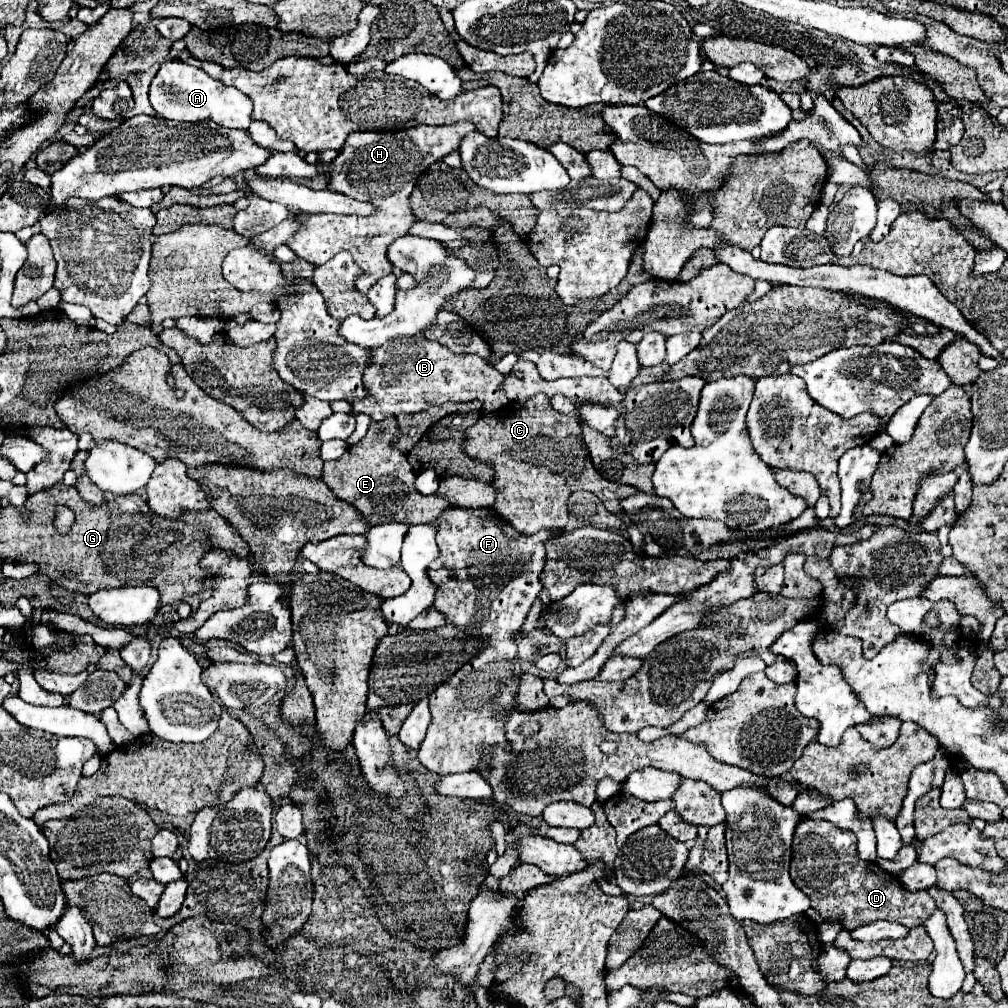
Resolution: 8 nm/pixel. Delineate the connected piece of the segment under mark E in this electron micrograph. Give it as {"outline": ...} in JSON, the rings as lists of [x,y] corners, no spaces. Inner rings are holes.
{"outline":[[[388,416],[382,422],[372,422],[368,428],[368,434],[358,442],[346,448],[346,452],[338,460],[330,460],[324,464],[322,480],[336,492],[338,498],[346,500],[348,504],[354,504],[362,516],[366,516],[370,526],[402,520],[408,524],[424,524],[438,520],[438,516],[444,516],[446,510],[452,508],[452,504],[446,500],[446,496],[430,494],[424,496],[416,490],[414,480],[414,468],[408,462],[406,454],[402,454],[394,444],[394,438],[398,434],[396,418]],[[380,430],[386,430],[384,436],[378,436]]]}

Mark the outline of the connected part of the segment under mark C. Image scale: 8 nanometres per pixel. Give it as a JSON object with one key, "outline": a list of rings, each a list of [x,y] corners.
{"outline":[[[536,394],[528,402],[508,404],[494,414],[482,416],[468,432],[464,450],[494,468],[498,488],[494,510],[520,534],[536,534],[540,528],[564,528],[566,504],[572,492],[594,492],[612,514],[620,514],[620,502],[638,492],[634,486],[610,482],[594,470],[578,420],[558,414],[546,394]]]}

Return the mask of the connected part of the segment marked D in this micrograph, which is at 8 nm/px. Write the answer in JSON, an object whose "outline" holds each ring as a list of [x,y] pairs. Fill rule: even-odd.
{"outline":[[[802,818],[798,822],[792,838],[790,876],[792,882],[812,900],[812,908],[818,910],[824,920],[842,918],[846,930],[876,920],[894,920],[914,928],[922,926],[926,916],[936,908],[928,890],[908,892],[896,876],[882,872],[878,864],[858,860],[854,832],[842,830],[826,820]]]}

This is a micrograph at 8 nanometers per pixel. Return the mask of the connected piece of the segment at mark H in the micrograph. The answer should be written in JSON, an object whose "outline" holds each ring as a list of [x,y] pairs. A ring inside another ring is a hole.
{"outline":[[[456,122],[450,126],[416,126],[406,130],[386,130],[386,132],[352,132],[346,140],[340,156],[332,162],[330,190],[338,190],[346,196],[366,200],[378,208],[374,216],[338,216],[338,214],[300,214],[302,232],[290,240],[290,248],[306,262],[320,266],[326,264],[336,252],[348,250],[354,262],[362,268],[362,284],[358,290],[366,292],[374,280],[392,272],[386,250],[388,246],[408,234],[414,216],[408,206],[412,188],[422,172],[426,172],[436,160],[442,160],[454,152],[462,138],[472,132],[470,122]]]}

